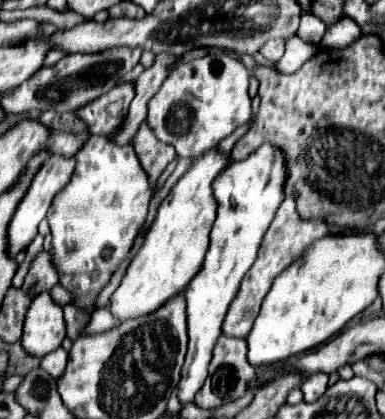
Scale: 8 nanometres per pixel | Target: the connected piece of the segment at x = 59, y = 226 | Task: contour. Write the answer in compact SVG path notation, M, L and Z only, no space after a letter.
M91 134L75 154L75 160L77 164L69 184L55 196L47 214L51 234L53 234L51 260L57 270L59 284L75 296L75 306L85 314L93 314L93 310L97 308L97 298L101 290L109 284L119 264L131 256L135 236L139 234L147 218L153 192L147 180L147 172L143 172L143 166L139 164L139 158L135 156L135 150L131 144L117 146L105 136Z

